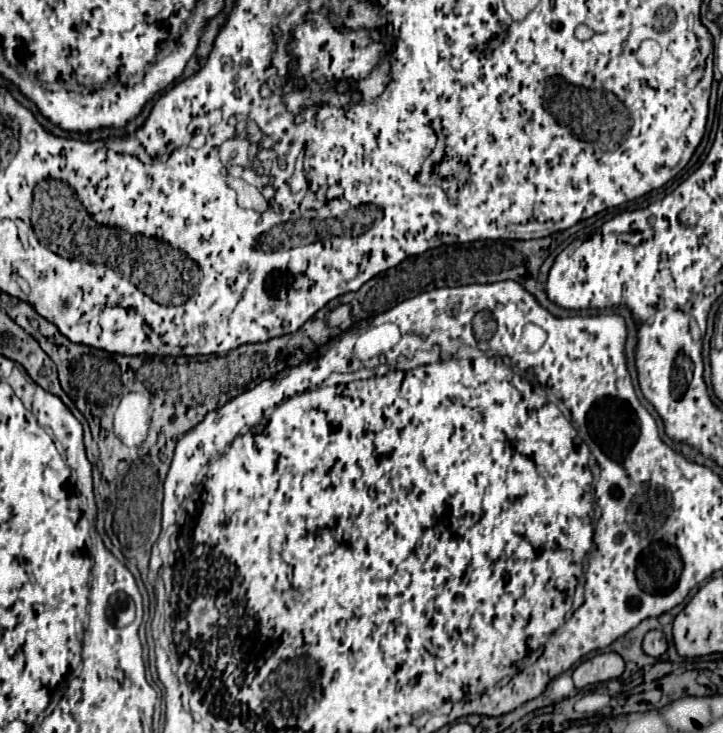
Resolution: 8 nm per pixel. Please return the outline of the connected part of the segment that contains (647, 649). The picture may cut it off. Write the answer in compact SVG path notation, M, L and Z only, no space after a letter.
M649 630L643 638L643 652L647 656L653 656L653 658L659 658L661 654L665 654L667 650L667 640L665 640L665 634L661 630Z

